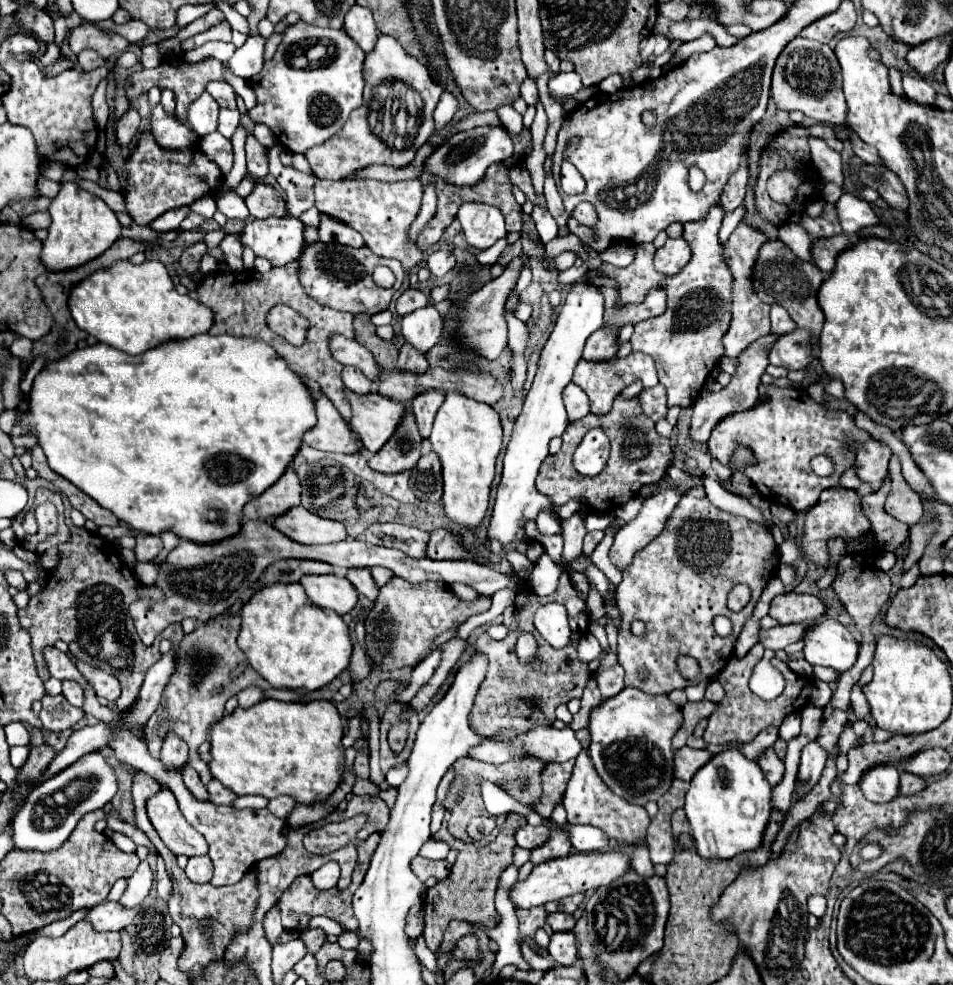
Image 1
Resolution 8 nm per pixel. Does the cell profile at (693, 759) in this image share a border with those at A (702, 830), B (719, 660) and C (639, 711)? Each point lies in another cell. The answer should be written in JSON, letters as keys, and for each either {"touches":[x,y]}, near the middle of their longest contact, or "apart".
{"A":{"touches":[702,766]},"B":"apart","C":{"touches":[673,765]}}

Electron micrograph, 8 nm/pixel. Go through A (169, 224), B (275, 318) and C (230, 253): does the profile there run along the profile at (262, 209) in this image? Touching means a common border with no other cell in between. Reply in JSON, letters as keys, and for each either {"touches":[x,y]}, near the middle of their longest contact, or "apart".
{"A":"apart","B":"apart","C":"apart"}

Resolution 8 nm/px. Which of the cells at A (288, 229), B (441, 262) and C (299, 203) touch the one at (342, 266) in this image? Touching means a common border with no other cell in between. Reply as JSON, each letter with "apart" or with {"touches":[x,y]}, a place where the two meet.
{"A":{"touches":[302,252]},"B":"apart","C":"apart"}

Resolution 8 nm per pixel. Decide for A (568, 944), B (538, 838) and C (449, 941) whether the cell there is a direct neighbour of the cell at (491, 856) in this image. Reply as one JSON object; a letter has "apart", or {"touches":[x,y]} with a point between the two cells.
{"A":"apart","B":{"touches":[517,830]},"C":{"touches":[444,932]}}

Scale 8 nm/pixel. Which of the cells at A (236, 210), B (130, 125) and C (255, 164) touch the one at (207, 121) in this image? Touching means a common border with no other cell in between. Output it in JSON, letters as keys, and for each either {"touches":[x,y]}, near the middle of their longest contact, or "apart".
{"A":"apart","B":"apart","C":"apart"}

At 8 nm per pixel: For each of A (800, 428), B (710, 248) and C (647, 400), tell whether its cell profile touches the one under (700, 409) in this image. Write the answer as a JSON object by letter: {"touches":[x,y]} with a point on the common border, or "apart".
{"A":{"touches":[725,419]},"B":{"touches":[698,396]},"C":"apart"}

